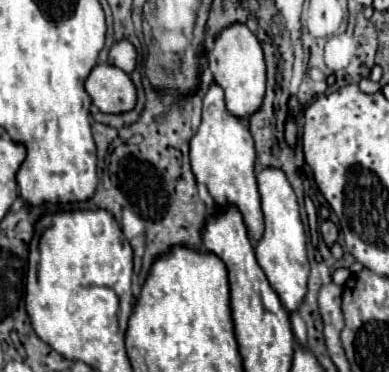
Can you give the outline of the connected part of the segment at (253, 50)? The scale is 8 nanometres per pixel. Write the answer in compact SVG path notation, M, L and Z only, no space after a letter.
M240 22L230 24L216 36L216 40L208 52L208 66L212 70L214 80L224 90L226 108L230 114L234 114L238 118L246 118L260 108L264 90L266 90L264 54L262 54L262 46L260 46L256 34L246 24L240 24Z

